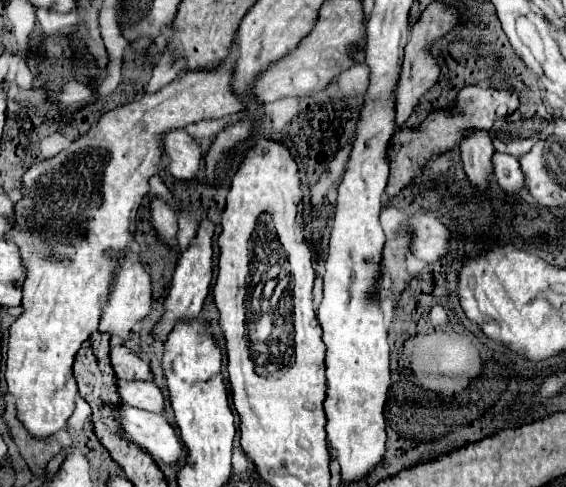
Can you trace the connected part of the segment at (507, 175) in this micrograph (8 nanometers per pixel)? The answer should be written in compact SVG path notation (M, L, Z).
M494 153L494 175L502 191L510 197L516 197L526 187L520 163L512 155Z

